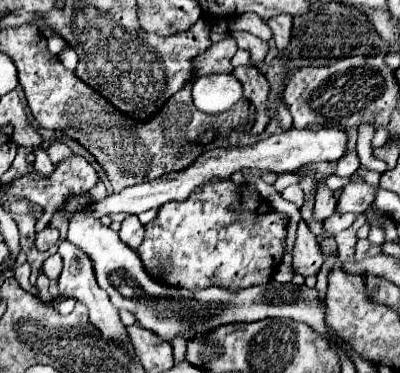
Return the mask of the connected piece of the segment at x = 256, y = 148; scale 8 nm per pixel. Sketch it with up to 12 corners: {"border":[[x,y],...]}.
{"border":[[342,129],[208,149],[190,169],[94,201],[96,217],[186,201],[212,179],[292,173],[346,153]]}

